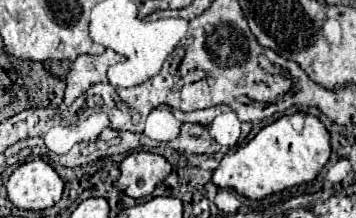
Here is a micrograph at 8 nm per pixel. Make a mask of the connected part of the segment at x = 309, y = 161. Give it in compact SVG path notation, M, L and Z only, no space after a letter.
M306 114L302 132L296 132L288 116L264 126L246 146L226 154L220 166L214 170L212 182L218 188L232 188L246 198L264 198L284 188L310 182L326 166L330 158L330 134L326 126L316 118Z

